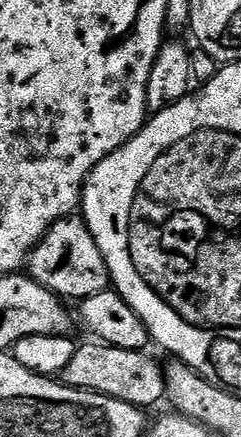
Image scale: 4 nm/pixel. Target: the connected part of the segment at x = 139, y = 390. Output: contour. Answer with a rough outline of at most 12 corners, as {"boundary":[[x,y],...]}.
{"boundary":[[90,340],[60,375],[139,408],[166,396],[163,363]]}

